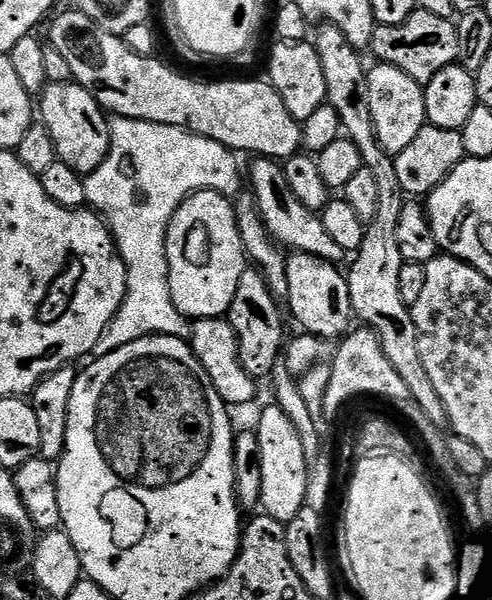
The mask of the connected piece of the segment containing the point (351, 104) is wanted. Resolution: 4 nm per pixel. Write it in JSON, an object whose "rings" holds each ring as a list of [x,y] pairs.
{"rings":[[[324,22],[317,28],[320,29],[316,32],[314,43],[318,50],[318,58],[322,61],[322,71],[326,78],[327,103],[334,106],[334,110],[337,111],[340,119],[343,135],[352,140],[354,146],[358,146],[358,154],[362,154],[364,167],[370,170],[370,174],[374,174],[378,185],[378,210],[374,210],[374,218],[367,221],[362,246],[351,257],[352,269],[347,269],[346,272],[352,311],[355,319],[361,325],[371,328],[382,342],[383,352],[390,358],[391,365],[394,366],[399,377],[402,378],[402,382],[405,382],[407,389],[410,390],[411,401],[415,404],[415,407],[422,409],[430,422],[434,423],[434,426],[444,430],[448,428],[448,415],[438,392],[431,385],[430,378],[427,377],[425,366],[422,365],[421,355],[418,353],[417,326],[414,324],[410,309],[402,302],[402,293],[398,290],[398,273],[405,264],[402,258],[402,250],[398,246],[398,218],[402,214],[402,206],[406,203],[406,197],[402,186],[398,182],[398,173],[394,170],[396,162],[393,153],[386,151],[378,142],[378,134],[374,130],[374,118],[370,118],[368,68],[366,63],[364,64],[363,58],[360,57],[363,55],[353,46],[350,38],[346,38],[346,34],[342,34],[342,30],[338,30],[338,26]]]}

